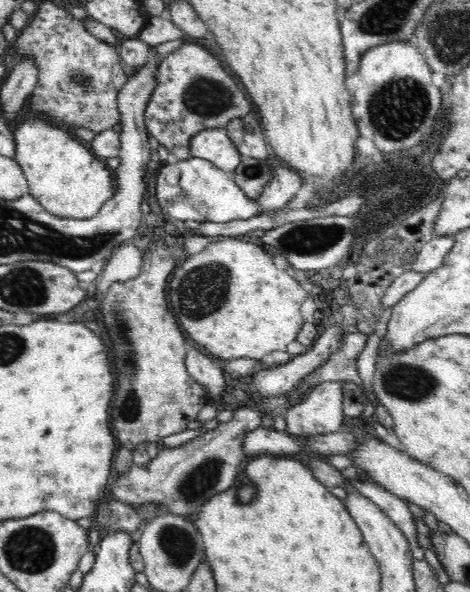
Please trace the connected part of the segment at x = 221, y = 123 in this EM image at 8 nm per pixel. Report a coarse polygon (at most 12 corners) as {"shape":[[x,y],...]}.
{"shape":[[183,43],[156,72],[144,114],[172,160],[251,102],[221,62]]}

